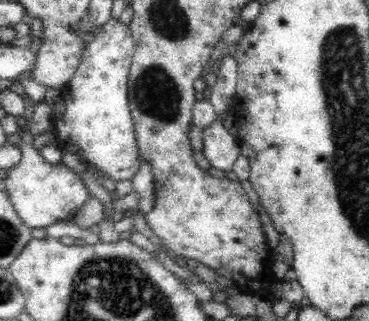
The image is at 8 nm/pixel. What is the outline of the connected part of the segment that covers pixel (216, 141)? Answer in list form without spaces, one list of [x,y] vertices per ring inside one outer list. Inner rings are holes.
[[[219,115],[203,131],[203,155],[209,161],[211,169],[231,173],[237,159],[241,157],[241,147],[239,147],[239,141],[231,133],[227,133],[221,121],[223,117]]]

